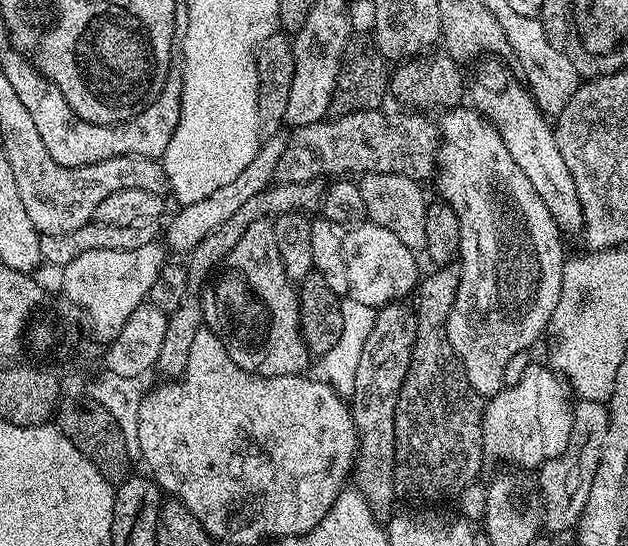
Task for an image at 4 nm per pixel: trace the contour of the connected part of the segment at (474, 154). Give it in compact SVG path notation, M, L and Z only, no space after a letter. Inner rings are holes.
M469 105L454 107L446 110L442 115L445 116L439 119L441 145L437 149L435 184L437 183L437 191L441 194L438 196L447 205L451 205L451 209L455 209L455 217L459 217L459 233L461 234L461 254L459 256L461 280L459 281L459 293L455 297L455 305L451 309L451 317L447 317L447 337L451 341L455 353L461 359L463 369L467 373L467 381L471 381L471 389L475 389L475 393L479 393L483 397L492 397L505 386L503 369L507 365L507 361L511 361L511 357L515 357L515 353L529 351L532 343L541 334L546 334L555 307L559 304L559 291L567 252L565 253L565 247L561 244L561 238L563 238L561 228L551 217L551 213L539 197L539 193L535 191L535 185L531 185L531 181L527 179L527 173L523 173L523 169L519 169L519 165L515 165L515 157L511 157L503 137L493 128L492 123L480 111Z

